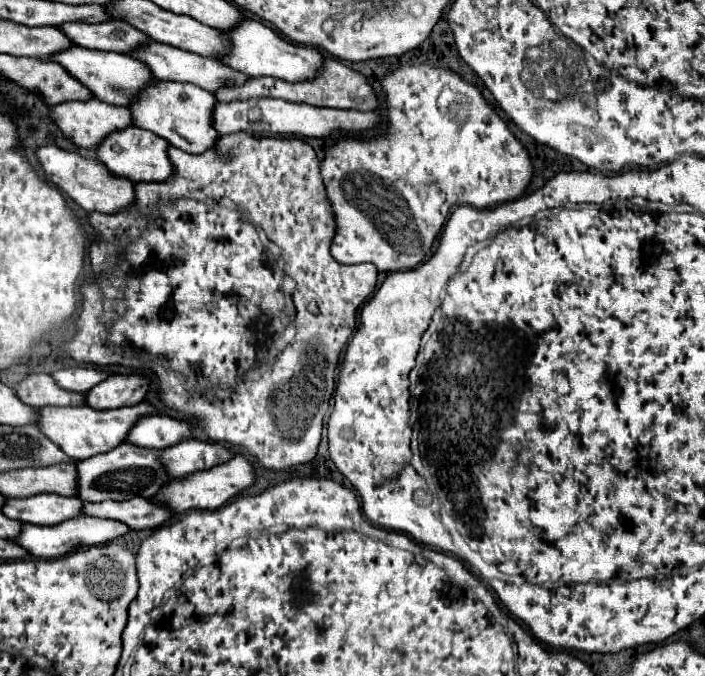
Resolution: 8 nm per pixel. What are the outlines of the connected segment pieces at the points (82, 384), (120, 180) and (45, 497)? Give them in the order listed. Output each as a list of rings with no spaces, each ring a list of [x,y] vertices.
[[[64,368],[52,374],[54,380],[72,392],[88,392],[90,388],[94,388],[96,384],[100,384],[102,380],[106,380],[110,376],[108,370],[96,370],[96,368]]]
[[[44,146],[38,150],[38,160],[46,172],[46,178],[58,190],[66,192],[86,212],[116,214],[120,210],[134,206],[134,202],[136,202],[134,182],[126,176],[112,174],[100,160],[96,160],[92,156],[84,158],[80,152],[68,152],[68,150],[62,150],[58,146]]]
[[[38,494],[34,498],[8,498],[2,512],[20,522],[54,526],[58,522],[82,514],[84,502],[80,498],[64,498],[58,494]]]

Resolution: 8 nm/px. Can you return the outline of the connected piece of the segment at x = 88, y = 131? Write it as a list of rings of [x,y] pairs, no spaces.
[[[98,98],[90,102],[64,102],[52,106],[52,118],[60,126],[60,130],[76,142],[78,148],[86,148],[86,150],[96,150],[104,142],[104,138],[108,138],[112,132],[134,126],[130,110],[122,106],[110,106]]]

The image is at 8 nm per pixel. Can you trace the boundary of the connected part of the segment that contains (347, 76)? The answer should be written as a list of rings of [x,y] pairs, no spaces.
[[[328,58],[324,62],[324,68],[320,70],[318,78],[310,82],[296,82],[290,84],[280,78],[254,78],[254,82],[248,82],[246,86],[236,86],[230,90],[218,90],[214,94],[218,102],[234,102],[234,100],[252,100],[252,98],[280,98],[288,102],[302,102],[318,108],[340,108],[340,110],[358,110],[358,112],[374,112],[380,108],[380,102],[376,98],[376,92],[370,82],[360,72],[354,72],[352,68],[344,66],[342,62],[336,62]]]

